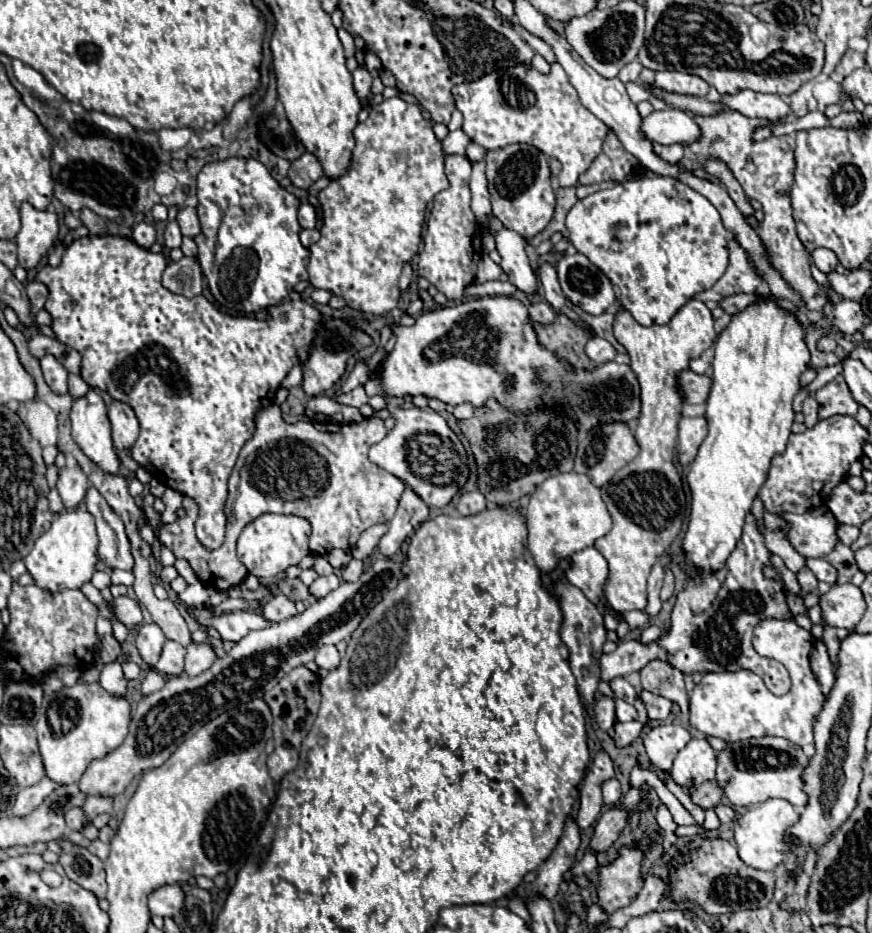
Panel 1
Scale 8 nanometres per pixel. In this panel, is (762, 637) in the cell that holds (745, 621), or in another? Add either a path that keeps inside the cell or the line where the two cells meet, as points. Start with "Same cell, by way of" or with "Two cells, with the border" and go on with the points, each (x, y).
Two cells, with the border (787, 669), (780, 661), (759, 655), (755, 651), (754, 644), (752, 644), (752, 634), (753, 629), (764, 618), (784, 619), (792, 617)

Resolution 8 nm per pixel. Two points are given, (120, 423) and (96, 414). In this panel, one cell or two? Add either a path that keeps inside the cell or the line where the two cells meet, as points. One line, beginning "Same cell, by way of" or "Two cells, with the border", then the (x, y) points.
Two cells, with the border (107, 403), (106, 408), (107, 415), (111, 424), (113, 445), (114, 448), (120, 454)

